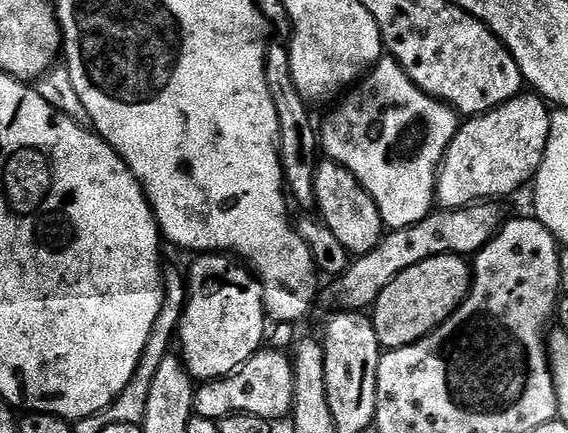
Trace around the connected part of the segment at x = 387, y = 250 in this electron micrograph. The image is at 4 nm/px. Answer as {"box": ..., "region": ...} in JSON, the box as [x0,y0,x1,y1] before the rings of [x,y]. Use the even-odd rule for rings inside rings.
{"box":[320,200,503,311],"region":[[[492,200],[478,201],[476,205],[469,205],[466,209],[441,209],[430,213],[411,227],[386,232],[376,247],[350,260],[344,273],[330,280],[326,289],[324,286],[320,290],[320,304],[325,304],[329,311],[369,311],[379,295],[383,295],[383,287],[387,287],[391,279],[407,271],[407,267],[415,267],[415,263],[423,263],[423,259],[448,253],[472,258],[502,227],[503,216],[501,217],[501,209],[497,205],[500,204]]]}

